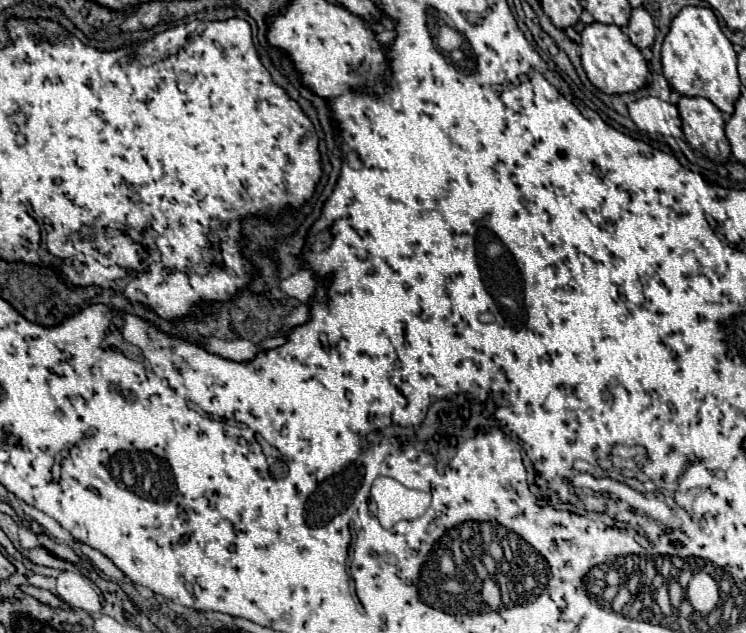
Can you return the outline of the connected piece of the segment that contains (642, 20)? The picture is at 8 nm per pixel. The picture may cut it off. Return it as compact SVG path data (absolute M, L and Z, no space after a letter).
M642 6L632 10L630 22L628 22L628 26L626 26L624 30L626 30L626 34L630 36L632 44L638 46L640 50L642 50L642 48L648 48L648 46L654 42L654 38L656 38L654 20L652 20L652 16L648 14L648 10L642 8Z

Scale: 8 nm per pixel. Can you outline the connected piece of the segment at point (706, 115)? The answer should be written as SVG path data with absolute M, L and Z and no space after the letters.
M682 96L678 112L684 138L692 148L702 148L716 162L724 162L730 156L730 144L724 136L724 116L708 98Z

